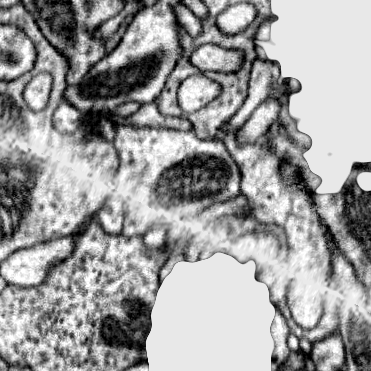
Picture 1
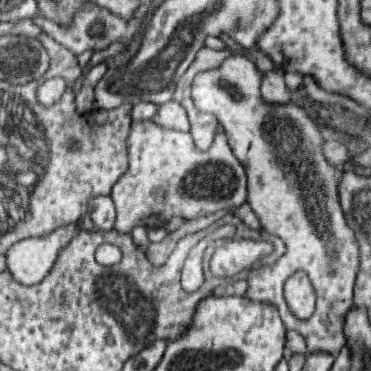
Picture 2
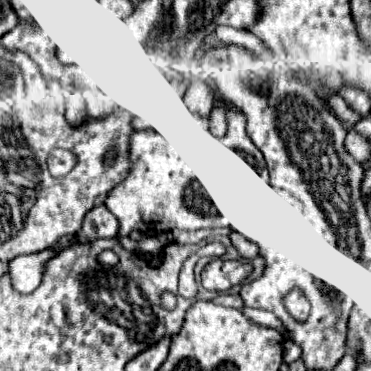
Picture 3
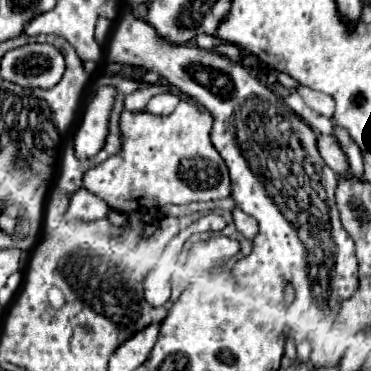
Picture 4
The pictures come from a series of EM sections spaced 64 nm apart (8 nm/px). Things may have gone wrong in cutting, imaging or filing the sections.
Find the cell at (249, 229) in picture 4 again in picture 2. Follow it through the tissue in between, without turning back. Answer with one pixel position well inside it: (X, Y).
(245, 213)

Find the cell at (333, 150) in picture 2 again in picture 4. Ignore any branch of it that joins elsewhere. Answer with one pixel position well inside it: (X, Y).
(330, 148)

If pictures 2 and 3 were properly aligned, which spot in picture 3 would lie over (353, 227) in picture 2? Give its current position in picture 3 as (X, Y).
(370, 217)

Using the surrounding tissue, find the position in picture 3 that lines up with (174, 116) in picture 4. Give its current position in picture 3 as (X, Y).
(213, 109)

